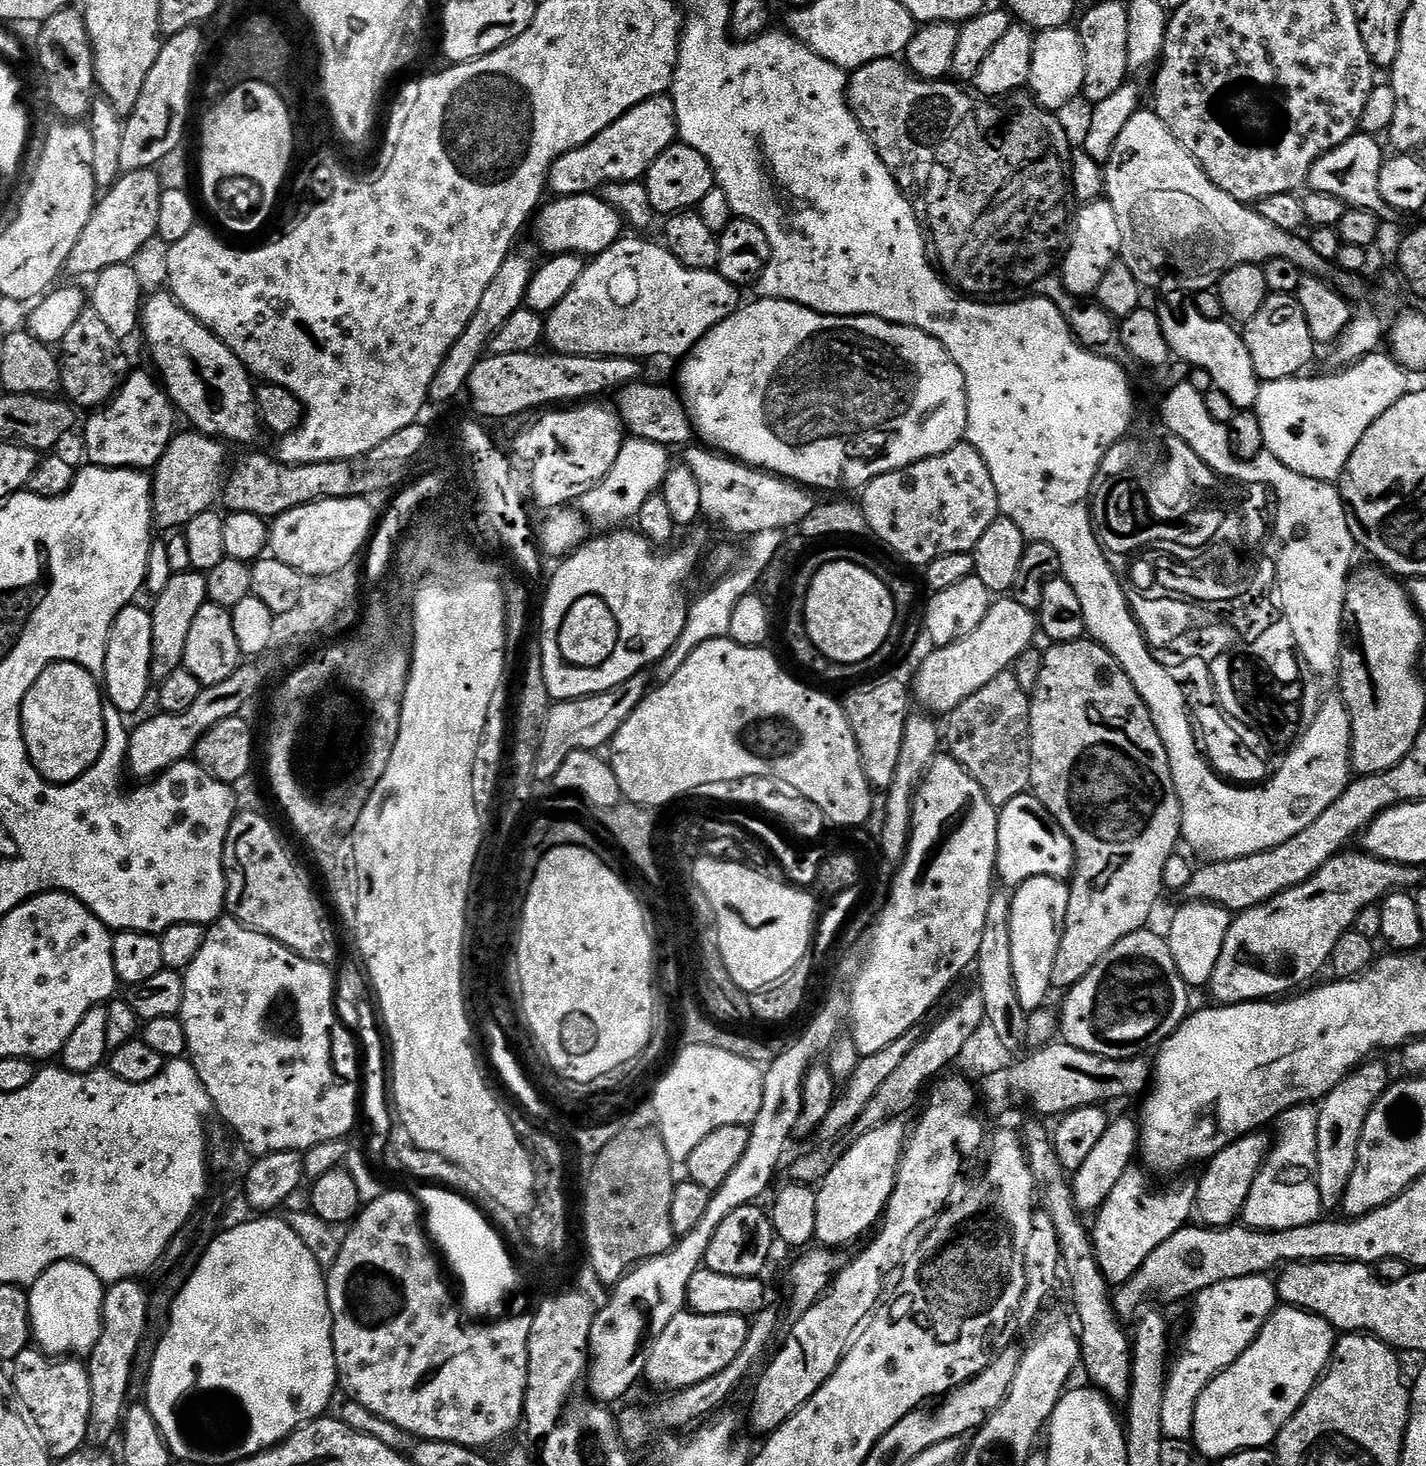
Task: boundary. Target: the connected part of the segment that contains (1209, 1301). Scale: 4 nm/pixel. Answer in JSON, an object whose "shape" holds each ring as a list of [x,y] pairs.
{"shape":[[[1249,1278],[1246,1280],[1227,1280],[1218,1282],[1218,1286],[1210,1286],[1202,1290],[1194,1298],[1196,1309],[1192,1312],[1192,1325],[1188,1328],[1188,1337],[1184,1340],[1184,1353],[1175,1357],[1168,1373],[1168,1384],[1164,1387],[1162,1398],[1162,1430],[1170,1440],[1191,1441],[1194,1430],[1194,1410],[1198,1406],[1198,1398],[1202,1398],[1202,1390],[1214,1382],[1218,1374],[1222,1374],[1256,1341],[1262,1326],[1278,1307],[1276,1285],[1268,1278]]]}

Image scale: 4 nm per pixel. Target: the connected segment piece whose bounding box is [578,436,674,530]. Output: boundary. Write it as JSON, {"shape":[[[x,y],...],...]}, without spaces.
{"shape":[[[633,436],[625,439],[622,450],[618,450],[618,458],[614,466],[610,466],[610,474],[602,478],[578,501],[578,510],[584,519],[596,530],[616,530],[627,522],[635,521],[637,514],[646,503],[646,498],[657,495],[664,487],[664,479],[668,469],[673,467],[674,460],[668,457],[669,449],[658,442],[646,442],[646,438]]]}

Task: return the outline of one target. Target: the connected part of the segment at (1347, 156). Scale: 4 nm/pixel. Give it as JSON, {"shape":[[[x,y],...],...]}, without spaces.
{"shape":[[[1357,134],[1351,136],[1342,146],[1330,150],[1314,164],[1308,175],[1307,187],[1313,192],[1334,194],[1334,198],[1342,198],[1349,208],[1365,208],[1383,217],[1386,209],[1382,202],[1382,194],[1378,194],[1378,174],[1386,159],[1386,152],[1380,149],[1381,141],[1375,136]]]}

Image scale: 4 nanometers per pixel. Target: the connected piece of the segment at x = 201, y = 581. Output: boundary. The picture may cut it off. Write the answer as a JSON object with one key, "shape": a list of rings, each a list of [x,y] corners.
{"shape":[[[189,570],[177,572],[166,582],[166,590],[156,597],[156,605],[152,614],[152,667],[153,681],[165,680],[174,670],[184,667],[186,654],[186,638],[190,638],[190,626],[194,626],[194,618],[204,604],[209,603],[208,577],[205,573]]]}

